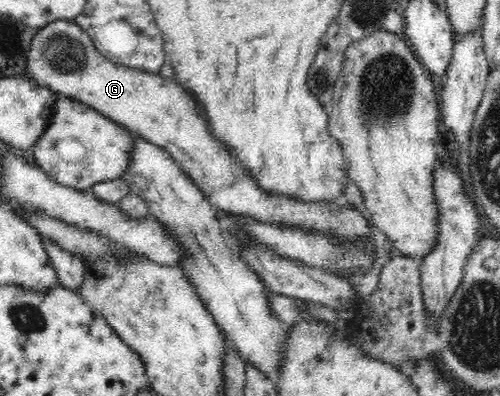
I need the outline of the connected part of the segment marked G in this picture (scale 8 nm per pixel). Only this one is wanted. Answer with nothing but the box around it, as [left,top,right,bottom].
[25,20,374,243]

